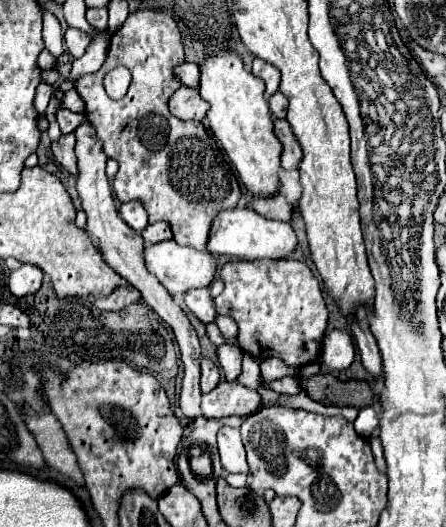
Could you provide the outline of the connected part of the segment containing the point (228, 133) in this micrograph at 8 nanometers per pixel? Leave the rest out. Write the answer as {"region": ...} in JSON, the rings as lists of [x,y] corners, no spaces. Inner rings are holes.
{"region":[[[219,51],[207,57],[207,61],[201,65],[201,71],[197,63],[181,63],[175,73],[183,85],[193,89],[199,87],[201,97],[211,105],[207,111],[209,129],[227,151],[233,167],[239,173],[243,187],[253,197],[263,197],[263,199],[275,197],[281,189],[279,169],[281,169],[283,145],[273,133],[271,111],[263,97],[265,83],[253,77],[253,73],[243,67],[241,57],[233,51]]]}

